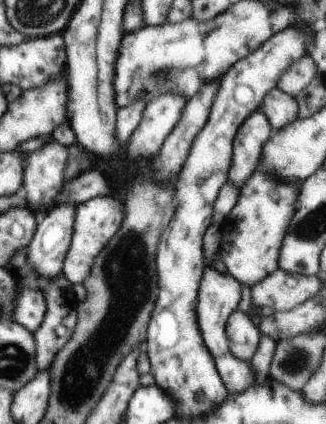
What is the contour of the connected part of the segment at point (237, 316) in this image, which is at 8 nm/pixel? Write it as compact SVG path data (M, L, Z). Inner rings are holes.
M234 310L228 319L226 335L228 335L230 351L234 353L234 357L238 357L242 361L251 361L262 337L256 317L248 318L246 313Z

